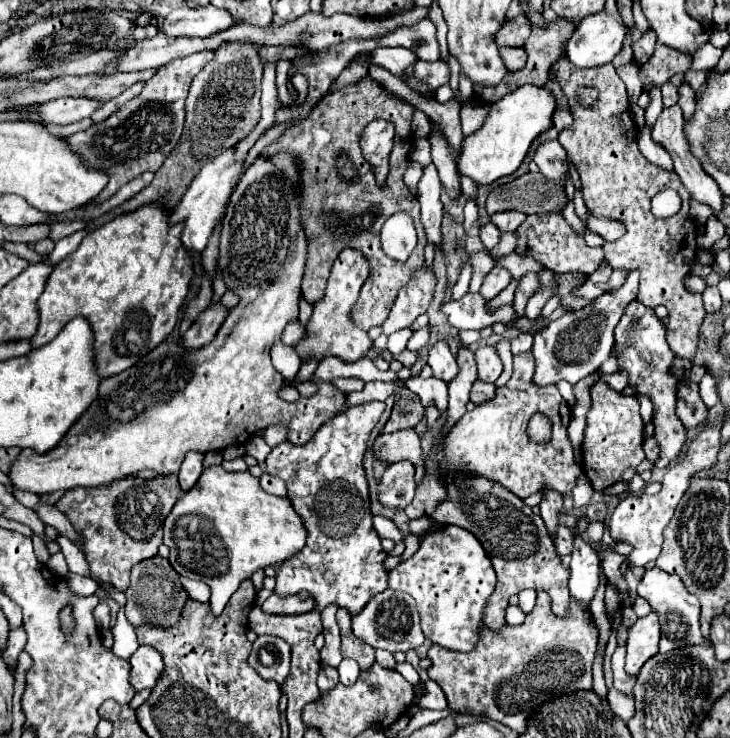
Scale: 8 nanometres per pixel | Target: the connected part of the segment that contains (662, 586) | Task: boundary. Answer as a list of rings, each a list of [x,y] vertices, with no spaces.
[[[651,568],[651,570],[645,572],[643,580],[639,582],[637,592],[645,600],[649,600],[651,608],[659,614],[659,620],[661,620],[659,652],[661,654],[673,652],[673,650],[683,648],[683,646],[711,646],[711,640],[703,638],[703,634],[701,634],[701,624],[699,624],[701,606],[699,606],[699,600],[685,590],[679,576],[667,574],[661,568]]]

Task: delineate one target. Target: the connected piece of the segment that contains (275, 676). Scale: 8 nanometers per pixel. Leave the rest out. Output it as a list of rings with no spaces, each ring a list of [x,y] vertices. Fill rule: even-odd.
[[[259,636],[253,642],[249,666],[263,680],[273,680],[283,686],[289,676],[289,644],[277,636]]]

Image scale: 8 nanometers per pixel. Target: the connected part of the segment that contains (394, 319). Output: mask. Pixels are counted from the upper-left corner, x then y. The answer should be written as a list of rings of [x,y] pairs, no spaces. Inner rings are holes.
[[[425,266],[417,276],[413,276],[415,280],[409,282],[405,288],[401,288],[389,318],[383,324],[383,332],[385,334],[393,334],[399,332],[403,328],[409,328],[413,324],[413,320],[425,312],[425,308],[429,306],[431,298],[433,298],[433,288],[435,288],[435,274]]]

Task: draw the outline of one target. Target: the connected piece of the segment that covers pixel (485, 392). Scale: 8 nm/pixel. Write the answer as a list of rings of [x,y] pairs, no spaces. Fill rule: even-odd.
[[[477,380],[473,384],[473,390],[471,390],[471,402],[475,404],[483,404],[487,400],[491,400],[495,396],[495,384],[489,384],[489,382],[483,382],[483,380]]]

